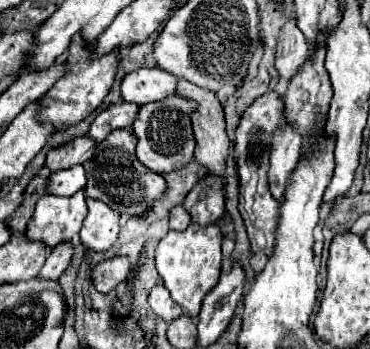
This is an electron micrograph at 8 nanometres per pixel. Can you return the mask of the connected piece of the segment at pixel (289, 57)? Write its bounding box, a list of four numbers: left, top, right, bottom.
[276,19,310,83]

